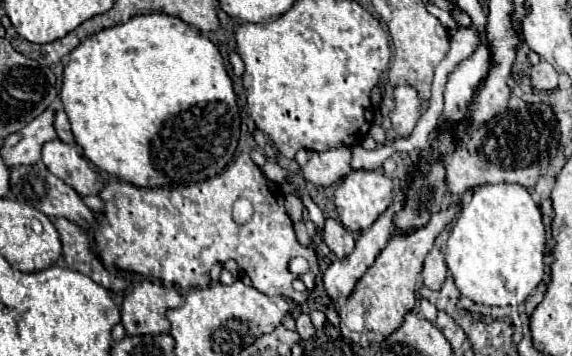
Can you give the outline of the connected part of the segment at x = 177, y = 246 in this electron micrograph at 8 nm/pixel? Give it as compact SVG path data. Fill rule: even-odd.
M240 153L224 168L224 171L208 181L190 183L186 187L176 189L142 189L132 183L120 179L108 179L100 189L98 197L104 201L104 211L98 217L98 229L94 233L96 251L106 267L116 267L120 271L132 271L144 277L152 277L162 281L164 287L174 287L180 291L188 291L194 287L206 287L210 281L210 269L214 263L224 263L234 259L238 267L250 277L252 285L264 295L284 295L294 303L304 303L312 289L314 279L318 275L316 253L312 247L302 247L294 235L292 221L284 209L284 195L280 185L266 179L262 169L250 159L248 153ZM236 199L248 199L254 205L254 215L248 223L236 225L232 219L232 203ZM294 257L304 257L310 263L308 273L304 273L306 291L298 293L292 289L294 275L288 271L288 261Z

